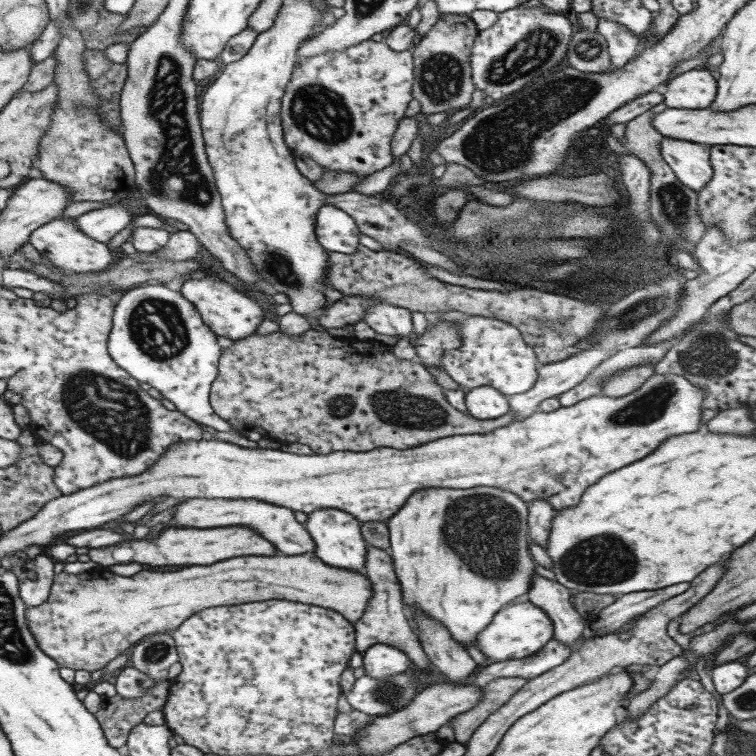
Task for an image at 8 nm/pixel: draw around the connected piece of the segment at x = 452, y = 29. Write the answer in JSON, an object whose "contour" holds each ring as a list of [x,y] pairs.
{"contour":[[[440,14],[436,24],[412,48],[415,66],[412,96],[420,103],[421,112],[428,115],[438,112],[451,114],[470,104],[475,89],[470,54],[478,32],[469,15]]]}

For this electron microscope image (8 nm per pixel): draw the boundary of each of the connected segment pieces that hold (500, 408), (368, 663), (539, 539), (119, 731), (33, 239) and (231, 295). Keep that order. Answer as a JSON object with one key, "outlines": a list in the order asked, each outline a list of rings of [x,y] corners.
{"outlines":[[[[478,387],[466,392],[465,406],[478,420],[501,418],[510,411],[508,398],[492,387]]],[[[373,644],[362,654],[365,675],[376,680],[398,676],[408,670],[411,663],[405,652],[388,644]]],[[[540,499],[528,502],[527,509],[529,540],[534,540],[534,544],[542,546],[546,551],[552,519],[555,518],[555,510],[548,504],[548,501]]],[[[158,681],[142,698],[124,698],[118,693],[110,698],[102,697],[100,709],[94,715],[102,725],[108,744],[114,748],[124,746],[130,731],[143,722],[146,714],[163,710],[171,682]]],[[[63,216],[57,220],[47,222],[37,228],[29,236],[29,242],[44,254],[54,267],[64,271],[72,272],[102,272],[108,270],[114,262],[112,250],[106,243],[102,243],[94,238],[86,236],[80,228],[76,228],[74,219],[67,219]]],[[[203,275],[201,280],[194,278],[186,280],[182,285],[181,293],[196,307],[202,320],[216,332],[217,336],[227,337],[233,342],[256,333],[264,320],[264,312],[256,300],[248,298],[246,294],[234,290],[230,284],[214,276],[204,278]]]]}

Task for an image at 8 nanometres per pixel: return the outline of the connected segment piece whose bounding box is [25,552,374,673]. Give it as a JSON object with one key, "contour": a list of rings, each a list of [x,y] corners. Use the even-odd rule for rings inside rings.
{"contour":[[[313,552],[292,556],[280,554],[240,556],[236,560],[222,560],[220,564],[212,564],[212,566],[192,566],[192,568],[182,568],[178,572],[138,572],[130,578],[116,576],[116,574],[110,576],[110,572],[102,570],[96,582],[94,582],[94,570],[76,576],[63,571],[54,574],[47,601],[38,607],[27,609],[25,618],[28,628],[33,632],[44,654],[54,659],[60,667],[66,666],[75,671],[92,673],[100,668],[103,669],[125,650],[131,650],[136,642],[144,640],[144,637],[158,632],[174,631],[192,614],[208,606],[212,608],[212,606],[224,606],[224,604],[246,604],[252,600],[280,598],[280,600],[291,600],[331,609],[354,624],[364,615],[364,610],[367,608],[368,601],[372,599],[372,595],[374,595],[372,582],[365,574],[328,566]]]}

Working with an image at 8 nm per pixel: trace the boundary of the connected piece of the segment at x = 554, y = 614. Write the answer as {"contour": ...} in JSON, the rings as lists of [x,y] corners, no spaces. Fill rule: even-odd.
{"contour":[[[540,574],[532,576],[528,600],[542,608],[554,627],[554,636],[564,646],[576,646],[584,634],[586,620],[572,606],[572,590]]]}

